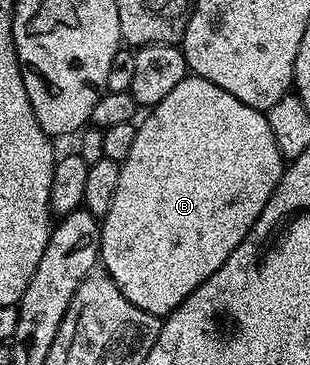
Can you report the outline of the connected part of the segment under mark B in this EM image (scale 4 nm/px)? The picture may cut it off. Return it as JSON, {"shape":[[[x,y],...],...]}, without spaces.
{"shape":[[[186,76],[156,106],[147,111],[148,119],[136,126],[134,144],[130,147],[130,156],[120,163],[120,175],[118,176],[118,188],[114,192],[114,200],[110,208],[102,216],[102,225],[98,230],[98,258],[102,263],[112,283],[116,285],[122,296],[132,306],[143,310],[149,316],[167,316],[176,307],[185,302],[196,289],[204,283],[210,275],[238,248],[238,244],[248,235],[248,230],[256,223],[256,218],[262,212],[262,208],[270,200],[270,196],[276,190],[280,177],[286,169],[285,159],[280,156],[280,149],[274,140],[274,132],[270,132],[270,124],[265,115],[253,106],[242,104],[230,92],[218,88],[205,78]]]}

